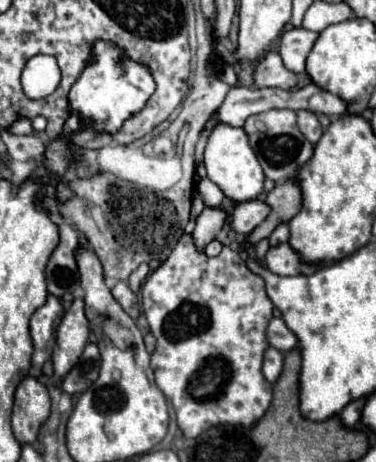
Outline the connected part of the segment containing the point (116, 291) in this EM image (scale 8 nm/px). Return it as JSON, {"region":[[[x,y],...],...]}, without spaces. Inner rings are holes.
{"region":[[[117,282],[117,286],[111,290],[115,300],[123,306],[123,310],[133,318],[137,320],[139,316],[139,304],[137,304],[137,296],[131,292],[131,288],[127,286],[127,282]]]}

